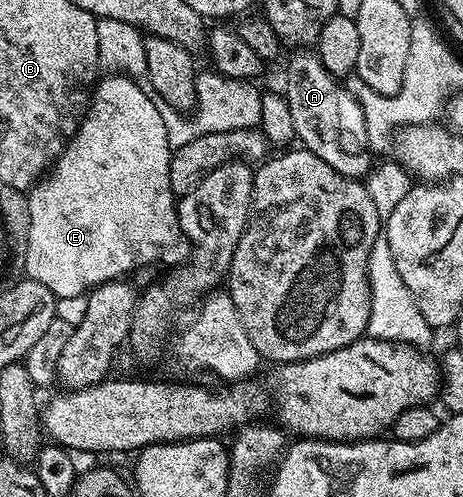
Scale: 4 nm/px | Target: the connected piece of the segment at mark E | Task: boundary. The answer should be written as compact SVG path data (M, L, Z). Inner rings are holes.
M126 74L104 75L96 83L91 93L87 111L83 114L83 121L80 122L74 138L63 149L63 153L55 159L46 175L30 189L27 198L29 202L29 242L27 243L27 252L21 257L21 264L27 267L26 275L32 280L41 282L41 286L48 288L56 298L63 301L71 300L74 296L86 297L91 289L96 288L98 284L107 284L111 280L126 277L128 275L126 272L131 272L134 268L143 268L146 264L155 264L158 260L164 260L169 264L167 266L178 266L191 260L192 245L184 236L183 227L179 225L177 197L171 191L171 183L169 182L169 162L172 151L169 146L169 134L165 134L163 112L160 105L149 95L148 89L138 79Z

